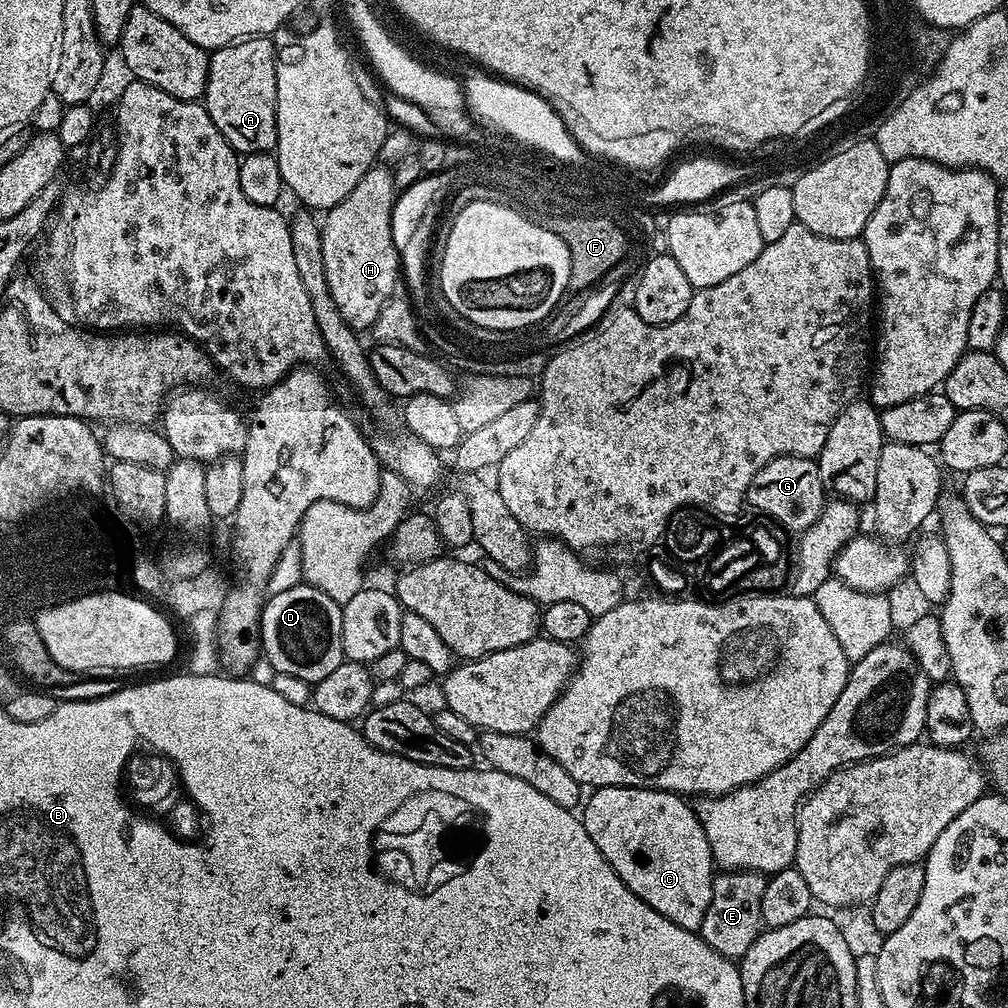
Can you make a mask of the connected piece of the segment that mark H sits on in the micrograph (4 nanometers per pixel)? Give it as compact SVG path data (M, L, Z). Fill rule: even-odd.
M373 166L342 202L327 209L328 217L323 217L320 226L322 262L326 266L330 298L334 298L338 314L357 330L375 325L382 306L397 291L402 276L400 255L392 237L392 205L398 193L392 181L393 169L380 167Z

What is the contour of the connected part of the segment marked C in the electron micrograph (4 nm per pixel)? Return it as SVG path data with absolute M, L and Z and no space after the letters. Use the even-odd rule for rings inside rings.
M609 786L597 788L591 795L582 808L586 834L594 838L594 846L598 846L618 878L622 878L622 882L626 882L631 892L638 894L646 906L658 910L662 918L670 918L670 922L699 933L702 918L706 918L706 906L710 906L714 861L706 830L702 830L695 807L683 795L660 792L657 788Z

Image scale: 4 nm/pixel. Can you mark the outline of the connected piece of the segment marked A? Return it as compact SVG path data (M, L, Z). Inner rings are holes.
M253 36L250 40L240 40L236 44L227 44L225 48L215 49L208 57L208 81L206 82L206 90L202 97L204 109L210 114L210 118L214 122L214 126L218 126L218 130L226 138L226 142L230 142L230 146L235 148L237 153L247 154L249 152L272 152L276 147L276 139L278 138L278 126L276 125L276 49L275 43L267 36Z

